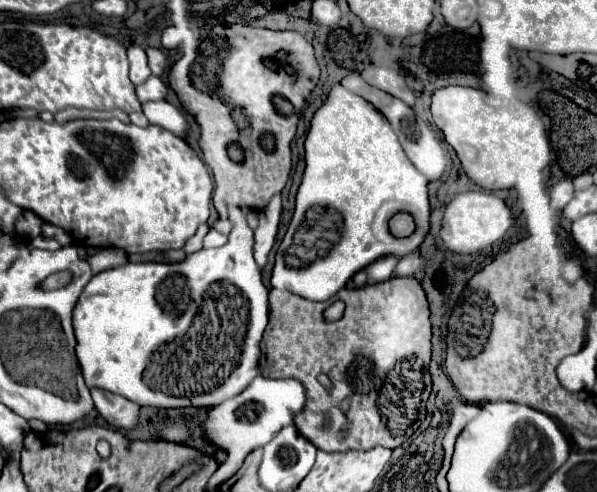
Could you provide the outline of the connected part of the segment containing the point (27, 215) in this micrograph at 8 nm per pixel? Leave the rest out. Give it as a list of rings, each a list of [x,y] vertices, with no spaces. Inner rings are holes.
[[[23,211],[21,217],[17,219],[17,233],[37,237],[41,233],[41,223],[43,221],[37,215],[33,215],[31,211]]]

